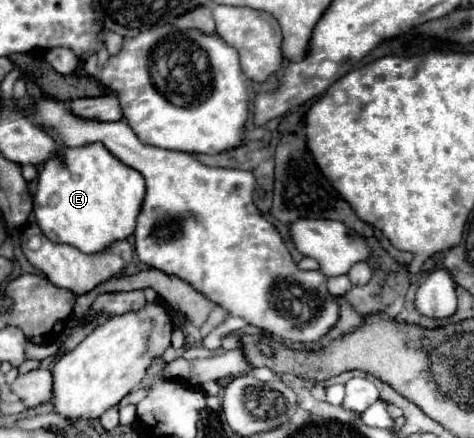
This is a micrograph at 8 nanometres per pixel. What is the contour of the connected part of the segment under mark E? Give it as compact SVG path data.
M89 143L81 147L63 147L61 153L51 157L37 177L37 191L33 197L35 221L51 241L75 245L83 253L103 251L111 241L127 239L135 231L135 221L145 197L145 181L139 171L121 163L103 143Z

